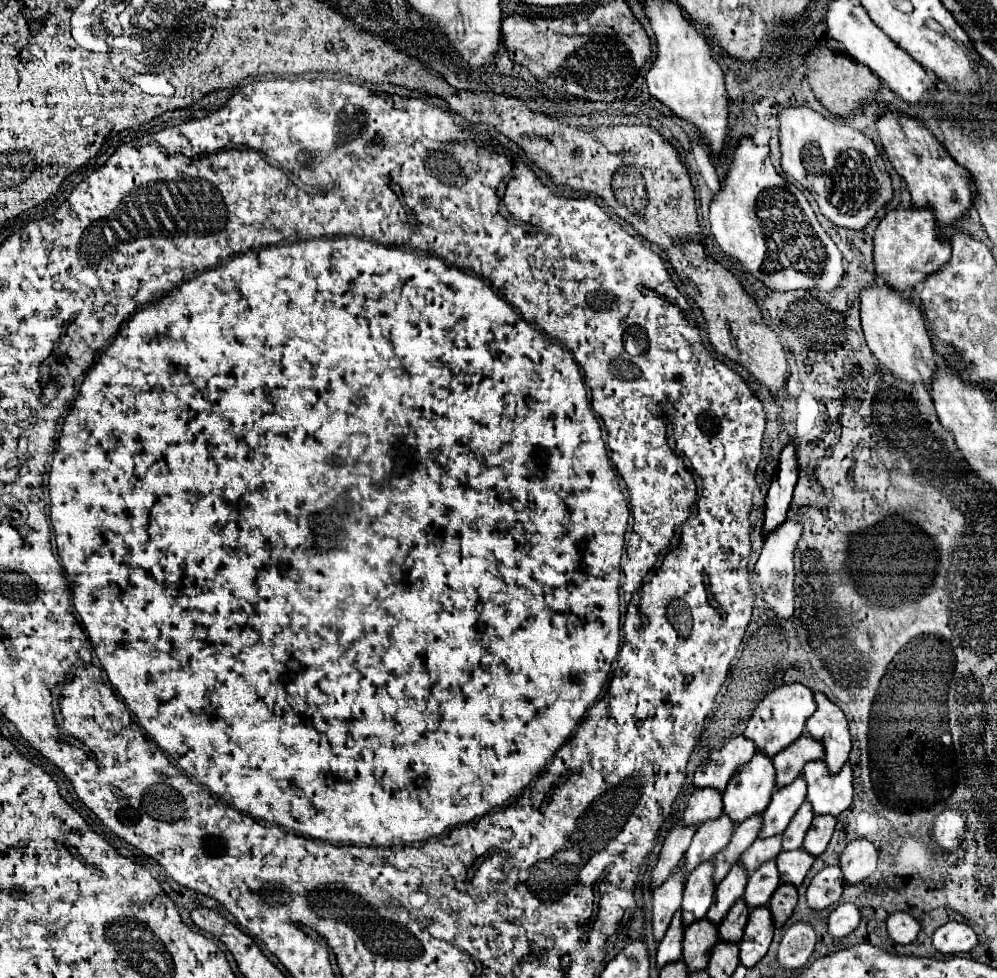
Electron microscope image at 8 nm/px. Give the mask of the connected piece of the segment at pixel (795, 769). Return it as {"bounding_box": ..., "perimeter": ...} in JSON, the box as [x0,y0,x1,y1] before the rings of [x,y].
{"bounding_box":[773,732,825,788],"perimeter":[[[803,732],[793,744],[773,756],[773,764],[777,770],[777,788],[791,784],[803,770],[809,760],[817,760],[825,756],[825,746],[821,740],[815,740]]]}

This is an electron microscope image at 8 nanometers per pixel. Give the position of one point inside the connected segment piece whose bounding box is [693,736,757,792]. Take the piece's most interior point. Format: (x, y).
(715, 772)

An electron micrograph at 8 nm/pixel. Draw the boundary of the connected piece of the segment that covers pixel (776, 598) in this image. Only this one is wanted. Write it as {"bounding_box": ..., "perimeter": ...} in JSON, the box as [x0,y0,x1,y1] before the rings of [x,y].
{"bounding_box":[755,518,803,618],"perimeter":[[[787,518],[783,524],[779,524],[775,530],[771,530],[765,536],[765,546],[763,546],[761,556],[755,564],[755,568],[757,568],[755,580],[763,588],[763,600],[781,618],[789,618],[793,614],[793,576],[795,576],[793,552],[795,552],[799,538],[801,538],[801,532],[803,532],[803,526],[795,518]]]}

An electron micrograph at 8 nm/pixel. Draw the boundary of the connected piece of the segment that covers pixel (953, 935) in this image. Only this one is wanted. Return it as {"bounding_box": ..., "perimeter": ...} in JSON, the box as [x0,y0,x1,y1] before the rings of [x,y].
{"bounding_box":[933,922,977,954],"perimeter":[[[947,922],[933,934],[933,946],[945,954],[957,954],[957,952],[969,952],[977,946],[977,934],[967,924],[959,922]]]}

